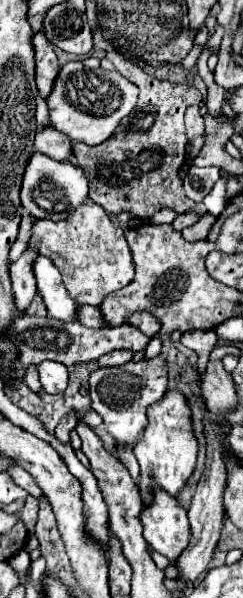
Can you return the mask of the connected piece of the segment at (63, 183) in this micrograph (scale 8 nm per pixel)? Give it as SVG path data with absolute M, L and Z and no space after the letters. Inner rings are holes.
M32 154L28 166L26 166L26 172L24 172L24 180L22 180L22 206L34 216L34 218L48 218L48 220L62 220L62 218L68 218L80 204L84 204L84 200L88 198L88 180L82 172L80 166L74 166L70 162L56 162L44 154ZM42 182L52 182L54 190L52 194L58 198L54 200L54 210L52 212L46 212L42 210L36 202L34 202L34 190L42 184Z

